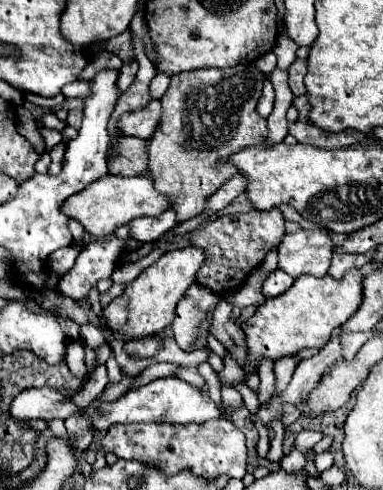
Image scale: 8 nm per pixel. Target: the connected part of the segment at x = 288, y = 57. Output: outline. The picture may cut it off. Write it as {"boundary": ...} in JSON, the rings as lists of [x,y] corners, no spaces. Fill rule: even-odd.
{"boundary":[[[278,31],[278,41],[276,41],[276,47],[272,51],[278,57],[278,67],[280,69],[288,69],[294,63],[296,49],[298,49],[298,45],[294,41],[286,39],[286,35],[282,31]]]}

